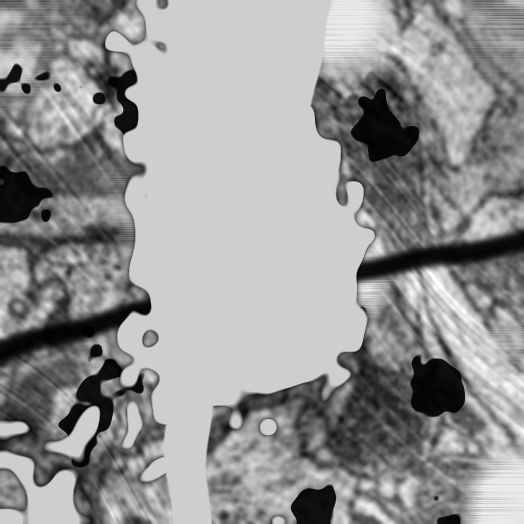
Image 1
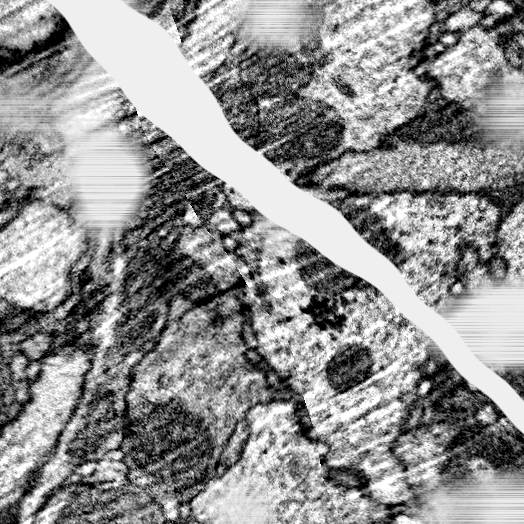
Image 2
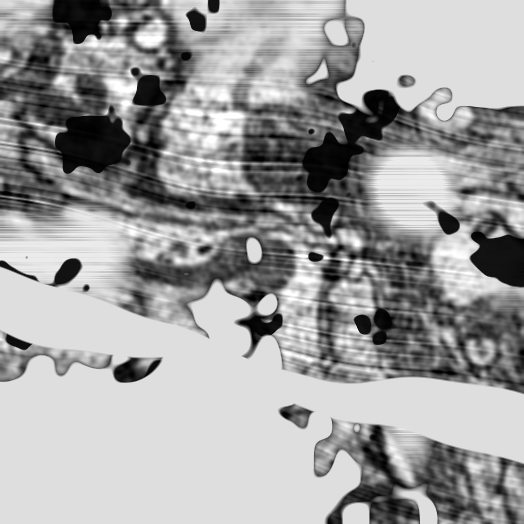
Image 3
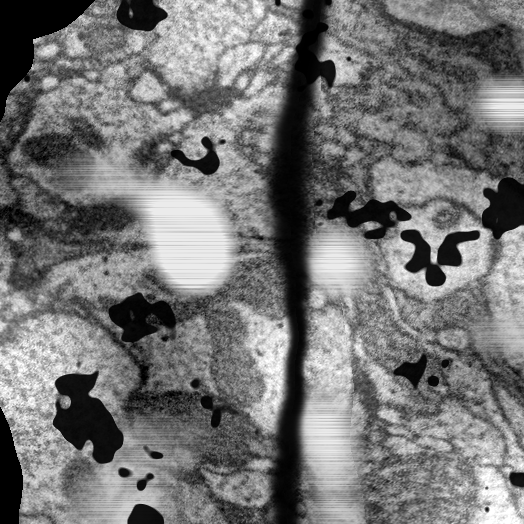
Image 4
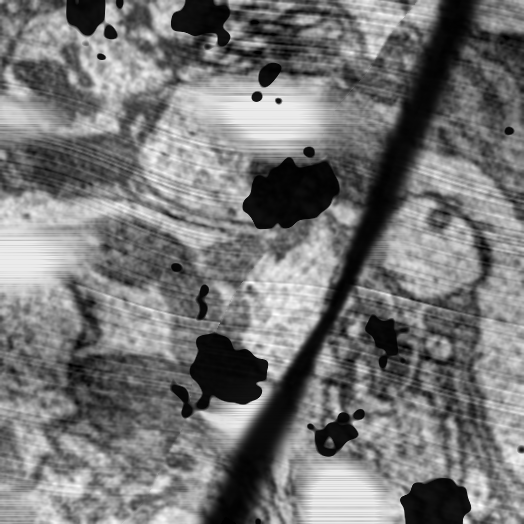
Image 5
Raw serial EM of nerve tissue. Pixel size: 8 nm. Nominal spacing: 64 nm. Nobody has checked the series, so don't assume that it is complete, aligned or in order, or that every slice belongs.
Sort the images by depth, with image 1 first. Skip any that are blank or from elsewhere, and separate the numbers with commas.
1, 2, 3, 4, 5

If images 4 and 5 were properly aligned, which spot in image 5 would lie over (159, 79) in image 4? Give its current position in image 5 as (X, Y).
(147, 29)

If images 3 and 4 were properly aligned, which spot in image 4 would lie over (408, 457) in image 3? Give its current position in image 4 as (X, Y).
(396, 384)

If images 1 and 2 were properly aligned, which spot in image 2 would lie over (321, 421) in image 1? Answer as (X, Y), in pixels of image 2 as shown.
(230, 436)

